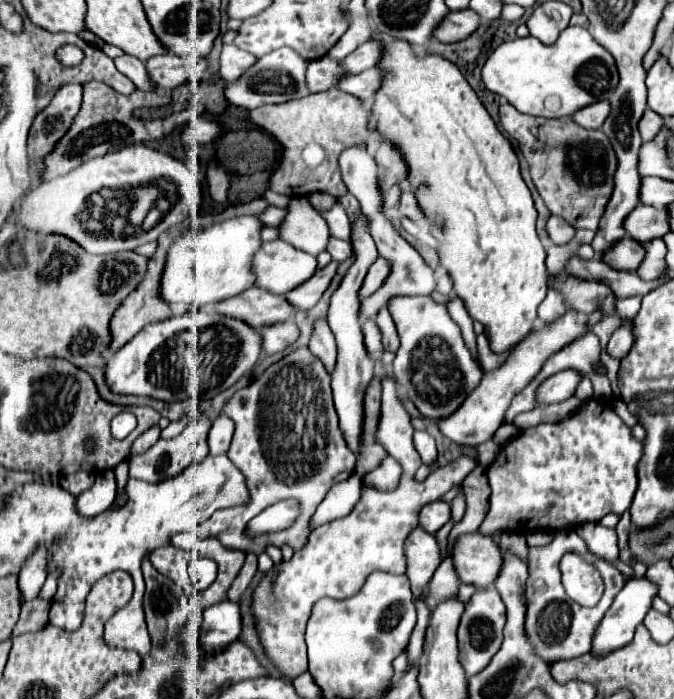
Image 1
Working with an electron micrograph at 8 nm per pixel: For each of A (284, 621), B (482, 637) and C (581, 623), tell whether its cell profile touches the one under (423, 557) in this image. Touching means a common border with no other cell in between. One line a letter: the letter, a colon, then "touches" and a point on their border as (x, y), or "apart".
A: touches (403, 550)
B: apart
C: apart

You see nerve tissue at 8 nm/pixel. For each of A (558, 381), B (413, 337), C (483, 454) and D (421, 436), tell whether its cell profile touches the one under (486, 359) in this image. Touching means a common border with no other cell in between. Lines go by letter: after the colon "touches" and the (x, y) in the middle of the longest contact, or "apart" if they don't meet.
A: apart
B: touches (480, 366)
C: apart
D: apart

